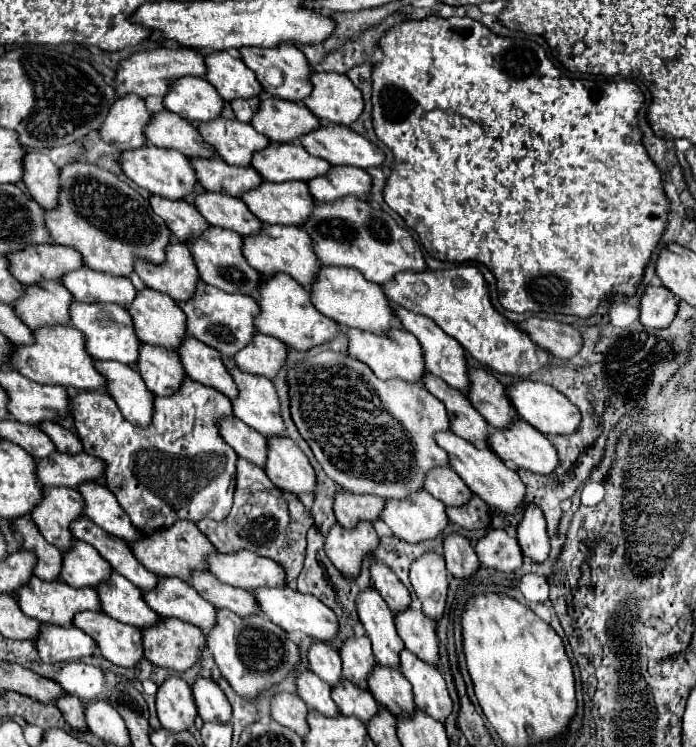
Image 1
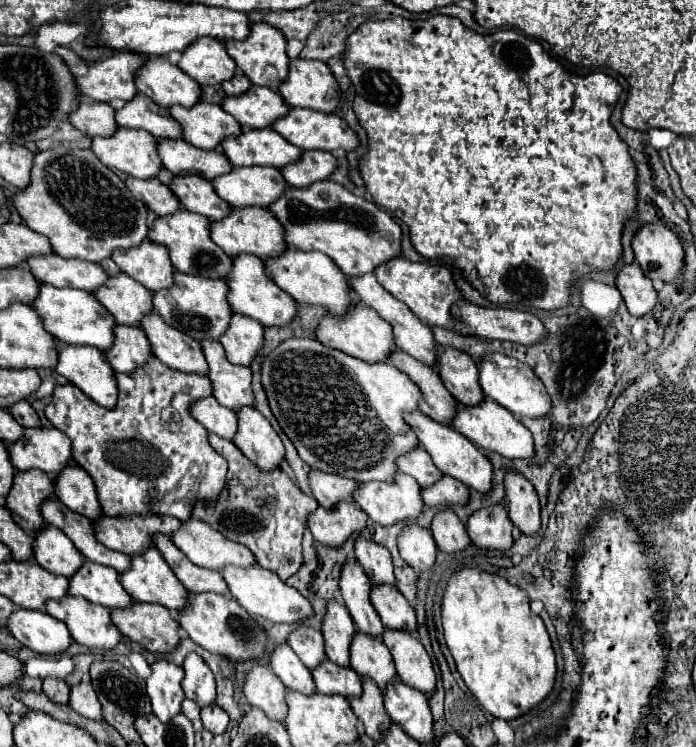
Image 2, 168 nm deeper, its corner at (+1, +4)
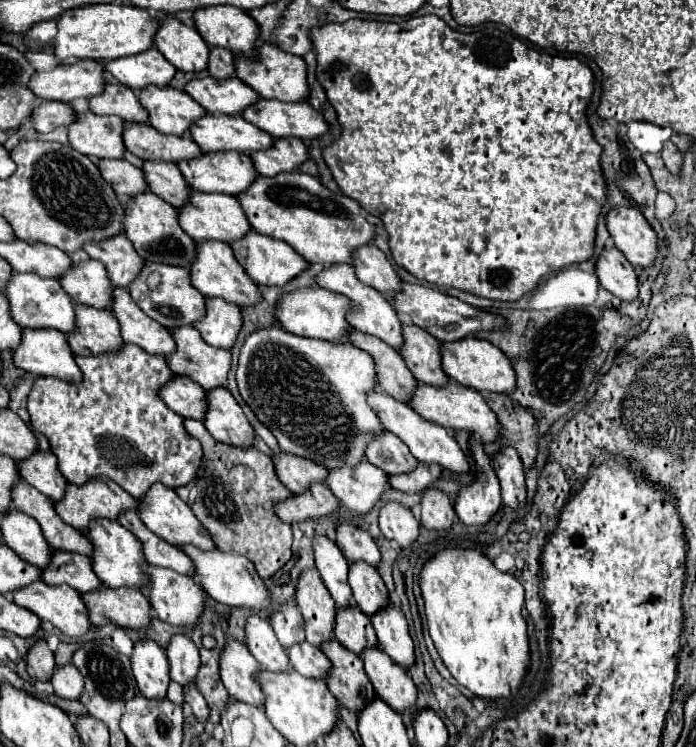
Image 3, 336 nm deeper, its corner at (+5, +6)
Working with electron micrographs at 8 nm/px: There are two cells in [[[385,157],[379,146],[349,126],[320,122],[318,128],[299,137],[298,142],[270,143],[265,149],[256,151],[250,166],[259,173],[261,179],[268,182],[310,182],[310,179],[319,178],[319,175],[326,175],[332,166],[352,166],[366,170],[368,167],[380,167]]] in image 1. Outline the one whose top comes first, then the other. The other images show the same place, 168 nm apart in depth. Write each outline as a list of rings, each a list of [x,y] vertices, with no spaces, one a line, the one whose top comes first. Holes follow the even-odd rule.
[[[323,123],[299,137],[298,143],[307,153],[323,159],[332,166],[352,166],[359,170],[380,167],[384,152],[363,135],[346,125]]]
[[[298,142],[270,143],[265,149],[254,153],[250,166],[259,173],[261,179],[273,183],[310,182],[310,179],[319,178],[319,175],[326,175],[332,167],[330,163],[325,162],[323,159],[307,153]]]

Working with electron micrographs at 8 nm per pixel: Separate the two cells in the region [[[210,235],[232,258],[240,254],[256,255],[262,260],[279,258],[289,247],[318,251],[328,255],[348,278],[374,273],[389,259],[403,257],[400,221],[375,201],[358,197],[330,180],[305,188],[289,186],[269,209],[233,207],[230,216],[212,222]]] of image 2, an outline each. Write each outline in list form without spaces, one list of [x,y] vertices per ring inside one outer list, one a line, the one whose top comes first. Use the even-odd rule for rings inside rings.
[[[326,180],[305,188],[289,186],[269,210],[284,225],[289,247],[328,255],[348,278],[374,273],[389,259],[403,257],[400,221],[375,201],[358,197],[337,182]]]
[[[233,207],[230,216],[212,222],[210,235],[214,243],[232,258],[240,254],[256,255],[262,260],[279,258],[289,250],[286,241],[286,229],[281,220],[274,216],[273,211],[258,207]]]

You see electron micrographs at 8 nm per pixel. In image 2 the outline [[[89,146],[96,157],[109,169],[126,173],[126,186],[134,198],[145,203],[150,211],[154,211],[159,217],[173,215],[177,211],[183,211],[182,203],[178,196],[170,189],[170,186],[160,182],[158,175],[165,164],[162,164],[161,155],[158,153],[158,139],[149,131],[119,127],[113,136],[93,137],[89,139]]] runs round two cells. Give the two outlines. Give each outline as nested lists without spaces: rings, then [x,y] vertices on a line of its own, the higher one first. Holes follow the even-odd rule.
[[[119,127],[113,136],[93,137],[89,139],[89,146],[96,157],[109,169],[126,173],[136,179],[156,179],[165,164],[162,164],[161,155],[158,153],[158,139],[149,131]]]
[[[128,176],[125,182],[134,198],[145,203],[146,207],[159,217],[183,211],[178,196],[170,189],[170,186],[160,182],[159,179],[145,181]]]

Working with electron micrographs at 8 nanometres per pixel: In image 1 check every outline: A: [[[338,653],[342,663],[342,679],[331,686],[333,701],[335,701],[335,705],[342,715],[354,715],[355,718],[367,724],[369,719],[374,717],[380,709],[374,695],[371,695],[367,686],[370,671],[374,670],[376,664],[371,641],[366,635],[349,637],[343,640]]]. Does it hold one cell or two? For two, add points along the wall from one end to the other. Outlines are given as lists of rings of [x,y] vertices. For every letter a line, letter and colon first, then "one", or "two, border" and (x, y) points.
A: two, border (342, 678), (347, 678), (367, 690)

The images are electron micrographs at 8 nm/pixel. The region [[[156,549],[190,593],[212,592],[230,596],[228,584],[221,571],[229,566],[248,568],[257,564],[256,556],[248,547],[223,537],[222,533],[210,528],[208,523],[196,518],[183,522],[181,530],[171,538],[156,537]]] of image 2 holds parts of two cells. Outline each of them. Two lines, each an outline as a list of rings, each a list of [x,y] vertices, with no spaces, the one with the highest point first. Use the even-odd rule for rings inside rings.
[[[196,518],[183,522],[171,541],[198,567],[221,572],[226,567],[253,567],[256,556],[248,547],[236,543]]]
[[[156,537],[156,549],[162,554],[162,558],[170,566],[176,578],[182,582],[190,593],[218,593],[230,596],[228,584],[226,584],[221,572],[198,567],[180,551],[171,538]]]

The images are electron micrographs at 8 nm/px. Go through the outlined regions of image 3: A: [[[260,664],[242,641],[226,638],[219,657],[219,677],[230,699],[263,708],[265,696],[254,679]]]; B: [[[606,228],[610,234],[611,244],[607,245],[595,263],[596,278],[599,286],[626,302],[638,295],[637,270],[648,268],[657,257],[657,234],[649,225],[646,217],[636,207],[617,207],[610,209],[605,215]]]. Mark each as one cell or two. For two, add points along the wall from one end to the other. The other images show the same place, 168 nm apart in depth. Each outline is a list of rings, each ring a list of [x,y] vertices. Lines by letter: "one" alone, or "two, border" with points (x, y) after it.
A: one
B: two, border (610, 244), (614, 245), (636, 270)

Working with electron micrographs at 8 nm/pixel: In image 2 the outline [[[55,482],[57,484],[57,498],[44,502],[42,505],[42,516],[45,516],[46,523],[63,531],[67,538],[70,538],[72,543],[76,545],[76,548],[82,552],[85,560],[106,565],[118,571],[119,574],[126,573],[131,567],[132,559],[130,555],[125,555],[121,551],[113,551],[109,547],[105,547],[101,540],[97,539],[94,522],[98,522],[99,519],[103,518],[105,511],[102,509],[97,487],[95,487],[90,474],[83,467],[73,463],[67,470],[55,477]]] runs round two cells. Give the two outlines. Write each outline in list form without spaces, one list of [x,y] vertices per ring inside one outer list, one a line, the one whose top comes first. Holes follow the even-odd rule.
[[[71,464],[67,470],[55,477],[55,482],[58,501],[64,503],[68,509],[93,522],[98,522],[105,516],[94,480],[83,467]]]
[[[58,498],[43,503],[42,516],[45,516],[48,525],[58,527],[72,540],[85,560],[106,565],[119,574],[126,573],[130,569],[132,561],[130,555],[105,547],[101,540],[97,539],[94,522],[84,515],[76,514],[76,511],[71,511],[64,503],[58,501]]]

